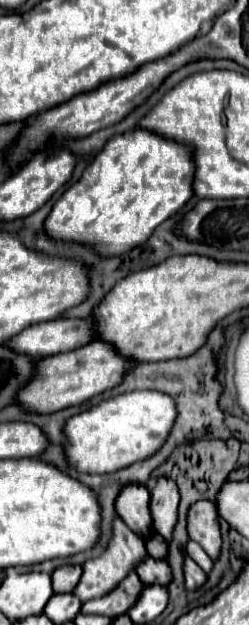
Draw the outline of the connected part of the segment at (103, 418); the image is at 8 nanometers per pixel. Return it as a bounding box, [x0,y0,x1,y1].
[63,390,175,474]

